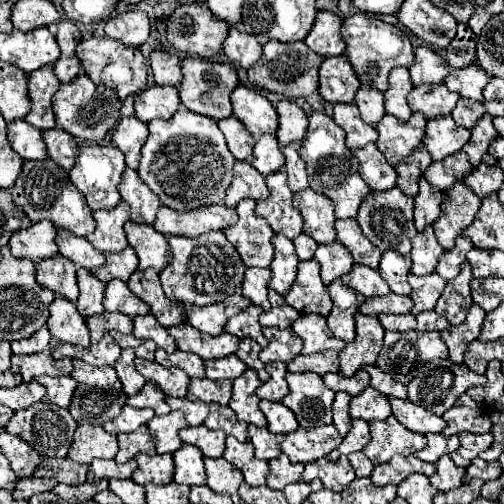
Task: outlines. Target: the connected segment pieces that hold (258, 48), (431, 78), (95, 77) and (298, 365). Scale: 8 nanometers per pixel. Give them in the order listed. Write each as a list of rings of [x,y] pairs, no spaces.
[[[230,27],[228,39],[224,41],[224,53],[230,59],[230,63],[250,69],[262,55],[262,45],[254,35],[248,35],[244,31],[238,31],[236,27]]]
[[[418,47],[414,51],[414,55],[416,55],[416,61],[410,67],[414,87],[420,87],[424,83],[442,83],[444,81],[444,77],[448,75],[448,65],[436,51],[432,51],[430,47]]]
[[[90,37],[90,39],[82,39],[78,43],[76,57],[80,59],[84,73],[88,73],[92,83],[116,89],[118,99],[122,99],[122,101],[128,95],[134,95],[146,87],[146,59],[140,49],[124,47],[120,41],[114,41],[110,37],[102,37],[102,39]]]
[[[324,351],[324,353],[314,353],[314,355],[298,355],[288,363],[288,371],[312,371],[318,375],[324,373],[336,373],[338,371],[338,351]]]

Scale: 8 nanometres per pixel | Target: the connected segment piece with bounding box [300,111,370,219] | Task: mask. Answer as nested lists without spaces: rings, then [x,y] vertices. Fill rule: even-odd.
[[[316,111],[316,113],[310,115],[310,125],[308,125],[306,137],[304,137],[302,147],[300,147],[300,157],[306,163],[306,173],[308,173],[310,189],[314,189],[316,193],[326,195],[334,203],[338,219],[356,217],[360,203],[364,201],[364,197],[370,191],[368,183],[358,173],[356,157],[346,147],[344,137],[346,137],[344,129],[340,125],[336,125],[332,117]]]

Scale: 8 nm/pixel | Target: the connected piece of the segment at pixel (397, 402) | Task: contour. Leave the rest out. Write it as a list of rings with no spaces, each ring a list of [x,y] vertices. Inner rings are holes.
[[[390,397],[390,405],[392,405],[392,415],[410,431],[414,433],[440,433],[446,427],[446,421],[438,415],[434,415],[432,411],[408,401],[408,399],[396,399]]]

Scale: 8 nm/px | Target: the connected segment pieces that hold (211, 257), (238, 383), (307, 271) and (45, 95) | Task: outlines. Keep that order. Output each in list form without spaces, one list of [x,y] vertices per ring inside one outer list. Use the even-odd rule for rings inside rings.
[[[222,231],[204,233],[200,237],[168,237],[172,263],[160,271],[162,289],[168,299],[194,303],[194,305],[212,305],[224,301],[228,295],[234,295],[244,279],[244,263],[236,249],[228,243]]]
[[[246,369],[236,381],[234,381],[234,389],[232,389],[232,399],[230,399],[230,407],[236,413],[238,421],[246,421],[258,427],[266,427],[266,419],[264,413],[258,407],[258,397],[256,397],[256,387],[260,387],[262,381],[256,375],[254,369]]]
[[[316,259],[300,263],[298,277],[284,299],[300,313],[318,313],[326,317],[332,311],[332,299],[320,279],[320,267]]]
[[[42,67],[28,75],[28,97],[30,97],[30,113],[24,117],[26,123],[44,131],[54,129],[54,111],[52,97],[58,91],[60,81],[52,73],[52,67]]]

